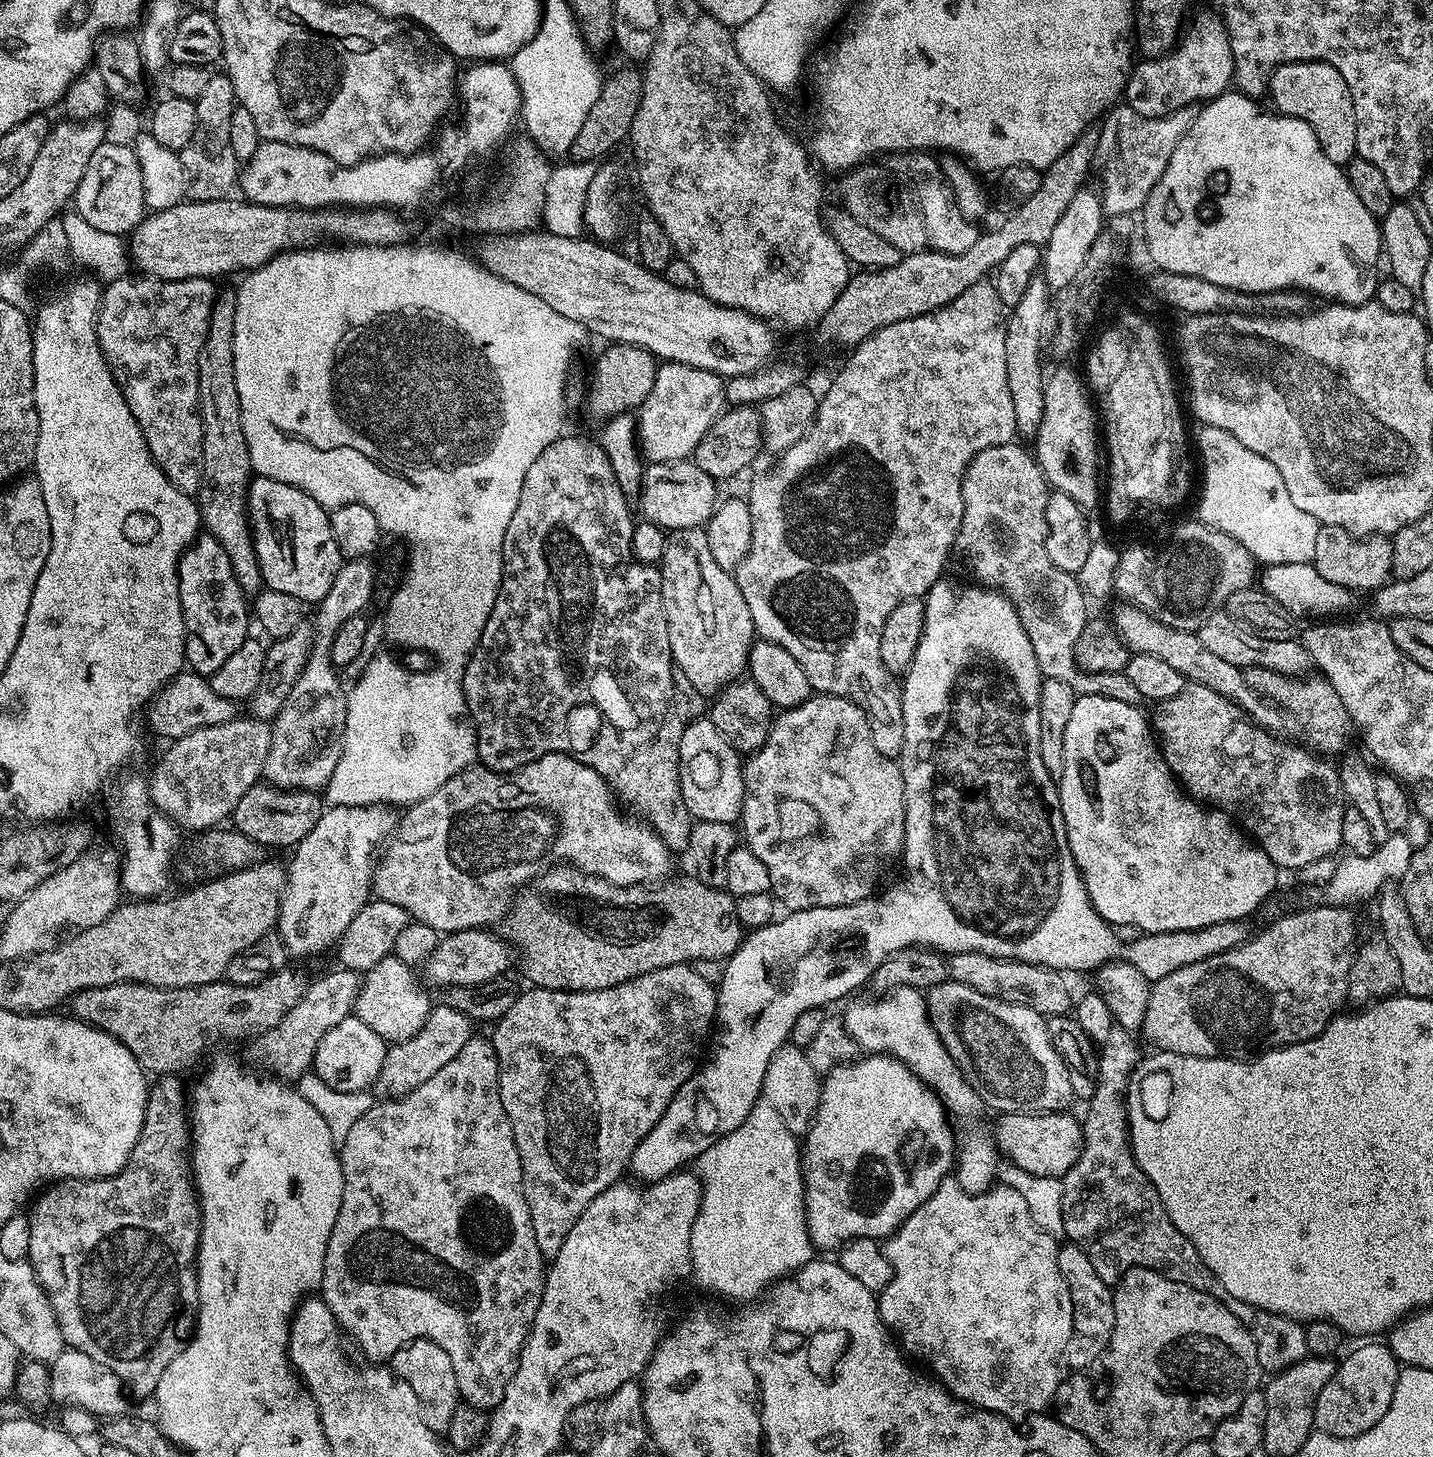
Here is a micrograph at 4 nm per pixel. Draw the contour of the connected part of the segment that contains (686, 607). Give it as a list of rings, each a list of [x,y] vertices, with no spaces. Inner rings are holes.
[[[703,527],[678,528],[669,531],[667,537],[666,550],[658,567],[666,626],[670,630],[672,662],[682,670],[682,674],[686,674],[698,694],[712,698],[745,675],[748,655],[757,639],[756,627],[750,618],[750,606],[746,606],[746,598],[742,598],[742,590],[736,585],[735,575],[722,570],[722,566],[718,566],[718,561],[714,559],[714,554],[710,554],[707,531]]]

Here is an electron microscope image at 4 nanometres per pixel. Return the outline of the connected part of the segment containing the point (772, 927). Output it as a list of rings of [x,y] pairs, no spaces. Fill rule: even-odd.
[[[948,578],[937,580],[931,590],[928,591],[927,597],[924,600],[924,629],[922,630],[922,638],[918,642],[918,650],[914,654],[914,662],[910,662],[907,672],[902,677],[902,722],[906,726],[906,738],[902,742],[902,754],[898,757],[900,773],[902,774],[902,782],[904,783],[904,809],[906,810],[906,826],[904,827],[904,851],[902,853],[902,861],[904,860],[904,877],[897,882],[893,888],[888,888],[884,893],[873,894],[867,900],[859,900],[850,906],[830,906],[829,908],[811,908],[810,910],[802,910],[801,912],[788,912],[781,915],[779,918],[772,921],[771,924],[765,924],[763,928],[758,928],[749,931],[747,935],[741,939],[738,950],[733,956],[728,957],[724,964],[724,977],[722,982],[716,988],[716,1019],[714,1021],[714,1040],[716,1036],[716,1049],[712,1052],[712,1057],[705,1059],[703,1063],[697,1067],[694,1075],[684,1083],[678,1090],[678,1094],[674,1094],[674,1098],[670,1102],[670,1106],[666,1106],[666,1114],[662,1114],[662,1118],[658,1118],[658,1122],[654,1122],[654,1130],[650,1130],[650,1134],[646,1134],[646,1138],[642,1138],[642,1142],[638,1142],[638,1146],[632,1155],[632,1163],[630,1172],[637,1176],[637,1181],[640,1182],[655,1182],[672,1176],[675,1172],[681,1171],[685,1166],[691,1165],[699,1160],[701,1154],[710,1146],[714,1146],[714,1142],[720,1137],[730,1134],[734,1130],[738,1130],[738,1126],[742,1126],[742,1122],[746,1122],[746,1114],[750,1114],[750,1110],[761,1099],[764,1090],[764,1079],[766,1078],[766,1066],[770,1064],[770,1058],[774,1055],[781,1045],[787,1043],[790,1038],[794,1022],[798,1019],[798,1014],[802,1014],[812,1007],[823,1007],[830,1005],[831,1000],[840,1000],[843,996],[851,994],[855,988],[860,988],[869,983],[874,974],[874,970],[878,970],[878,966],[887,956],[893,956],[898,950],[903,948],[930,948],[941,954],[951,954],[954,952],[981,952],[982,954],[990,954],[998,958],[1006,958],[1007,960],[1017,960],[1018,962],[1030,962],[1031,964],[1041,964],[1047,968],[1055,968],[1061,974],[1069,974],[1068,972],[1088,972],[1099,970],[1105,964],[1111,964],[1116,961],[1128,962],[1128,943],[1122,943],[1122,936],[1119,931],[1108,921],[1103,920],[1098,914],[1096,907],[1090,902],[1090,894],[1084,885],[1084,878],[1080,874],[1080,868],[1076,864],[1074,854],[1070,850],[1070,842],[1066,834],[1066,822],[1062,814],[1062,806],[1060,805],[1060,790],[1057,781],[1053,780],[1052,775],[1046,770],[1046,766],[1042,766],[1042,754],[1038,754],[1038,738],[1040,737],[1040,715],[1038,714],[1038,702],[1040,701],[1040,667],[1034,658],[1034,648],[1030,646],[1030,638],[1026,638],[1026,630],[1022,630],[1022,622],[1018,618],[1018,614],[1014,610],[1014,606],[1007,600],[1004,593],[999,590],[993,590],[983,586],[971,586],[967,588],[964,584],[951,584]]]

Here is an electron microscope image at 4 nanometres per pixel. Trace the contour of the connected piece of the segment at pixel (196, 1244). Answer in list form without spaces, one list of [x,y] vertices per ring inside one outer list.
[[[164,1074],[157,1079],[160,1080],[157,1084],[155,1081],[149,1087],[144,1125],[138,1142],[134,1150],[130,1150],[130,1158],[121,1172],[103,1178],[69,1178],[55,1181],[35,1197],[31,1205],[32,1212],[27,1213],[30,1222],[30,1250],[27,1261],[36,1271],[36,1279],[40,1281],[44,1292],[48,1295],[58,1326],[62,1330],[65,1345],[73,1352],[90,1354],[90,1358],[94,1358],[96,1364],[106,1366],[106,1370],[114,1373],[133,1397],[134,1395],[151,1397],[155,1393],[158,1378],[162,1378],[166,1366],[170,1366],[170,1362],[178,1358],[185,1344],[192,1339],[200,1307],[196,1281],[196,1251],[200,1248],[200,1197],[196,1190],[190,1159],[190,1112],[186,1107],[186,1088],[184,1092],[180,1079],[181,1077],[176,1074]]]

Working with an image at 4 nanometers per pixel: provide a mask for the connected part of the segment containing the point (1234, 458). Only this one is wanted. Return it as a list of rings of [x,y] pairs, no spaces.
[[[1207,426],[1199,430],[1200,456],[1204,459],[1204,493],[1200,496],[1199,519],[1209,528],[1216,528],[1242,542],[1242,546],[1246,546],[1261,565],[1311,562],[1320,524],[1313,516],[1306,514],[1306,510],[1298,510],[1298,506],[1294,506],[1290,493],[1286,491],[1286,482],[1282,482],[1282,474],[1278,474],[1278,470],[1274,470],[1262,454],[1246,450],[1234,434]]]

